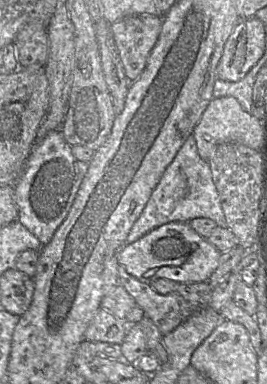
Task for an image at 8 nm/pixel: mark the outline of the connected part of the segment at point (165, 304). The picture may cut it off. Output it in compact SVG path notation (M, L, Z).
M122 266L118 267L118 278L119 284L125 288L128 294L135 300L136 305L144 311L145 316L155 324L163 336L173 331L195 312L209 306L214 288L208 281L180 283L176 290L167 295L161 295L151 285L131 276Z

